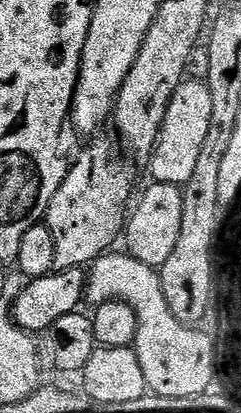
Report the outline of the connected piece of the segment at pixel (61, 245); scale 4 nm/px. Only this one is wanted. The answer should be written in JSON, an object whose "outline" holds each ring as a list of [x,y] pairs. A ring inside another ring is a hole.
{"outline":[[[94,140],[78,156],[75,164],[69,165],[64,182],[60,190],[52,198],[52,202],[46,211],[44,225],[51,232],[55,242],[55,258],[53,271],[63,272],[73,268],[85,269],[87,266],[99,260],[101,256],[106,255],[119,243],[123,235],[128,219],[128,209],[132,204],[134,192],[134,172],[118,158],[120,148],[117,143],[110,140]]]}

